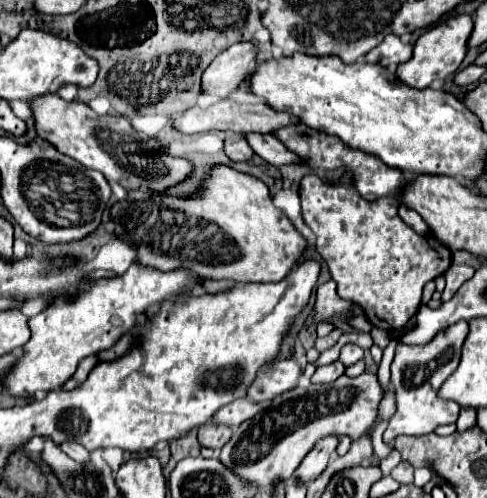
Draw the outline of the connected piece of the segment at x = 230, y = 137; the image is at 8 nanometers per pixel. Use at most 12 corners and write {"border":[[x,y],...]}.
{"border":[[227,132],[225,154],[235,162],[253,158],[243,134]]}

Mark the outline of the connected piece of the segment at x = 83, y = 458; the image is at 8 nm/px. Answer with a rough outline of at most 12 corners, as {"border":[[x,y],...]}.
{"border":[[61,444],[61,450],[75,462],[87,464],[91,452],[81,444]]}

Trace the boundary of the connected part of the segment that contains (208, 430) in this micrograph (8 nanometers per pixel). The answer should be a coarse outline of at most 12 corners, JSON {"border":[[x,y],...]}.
{"border":[[207,422],[199,428],[199,444],[221,450],[231,428]]}

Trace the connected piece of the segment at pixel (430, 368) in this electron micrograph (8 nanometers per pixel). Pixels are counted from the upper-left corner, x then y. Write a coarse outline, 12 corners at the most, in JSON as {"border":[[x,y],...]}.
{"border":[[469,324],[397,346],[397,412],[383,442],[457,422],[437,390],[457,370]]}

